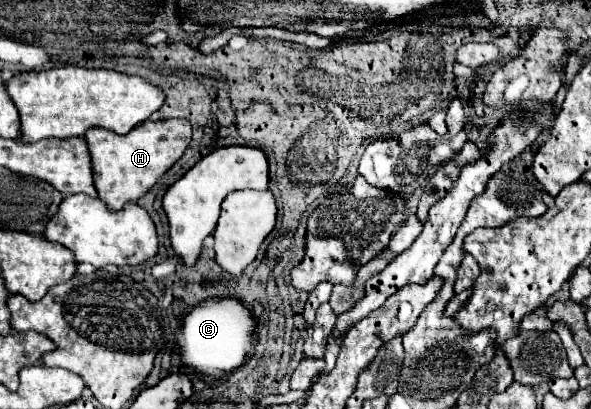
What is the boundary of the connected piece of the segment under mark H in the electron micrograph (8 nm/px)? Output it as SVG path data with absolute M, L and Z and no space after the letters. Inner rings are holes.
M186 118L144 120L126 136L120 136L106 128L88 128L84 140L92 158L94 188L98 192L98 198L108 206L108 210L120 210L126 202L136 202L184 154L190 138L192 130Z

